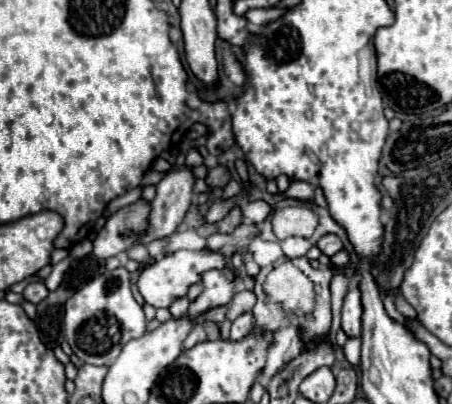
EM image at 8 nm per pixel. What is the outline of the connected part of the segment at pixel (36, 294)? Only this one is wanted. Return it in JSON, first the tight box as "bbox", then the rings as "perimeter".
{"bbox":[23,282,49,304],"perimeter":[[[33,282],[33,284],[29,284],[29,286],[23,290],[23,298],[25,298],[27,302],[31,302],[31,304],[39,304],[47,294],[49,294],[49,290],[47,290],[45,284],[41,284],[41,282]]]}

